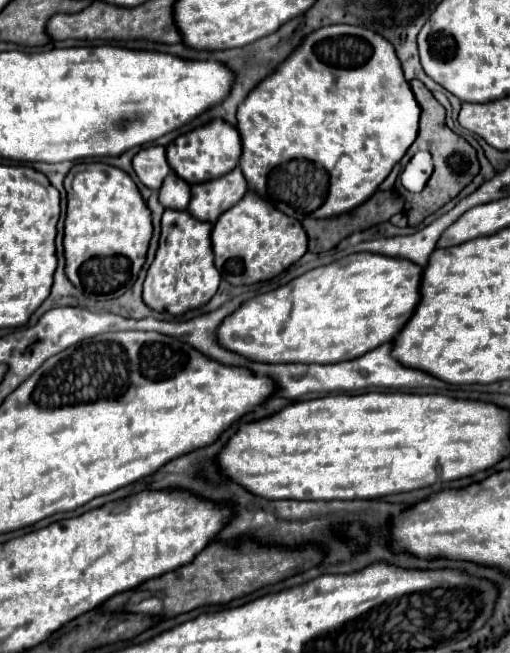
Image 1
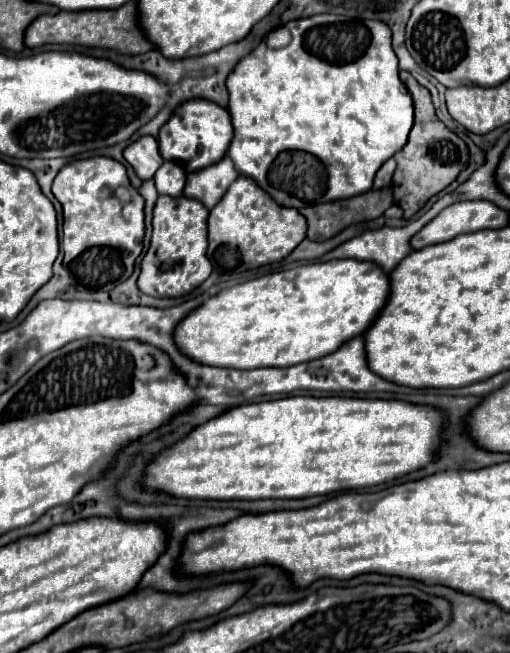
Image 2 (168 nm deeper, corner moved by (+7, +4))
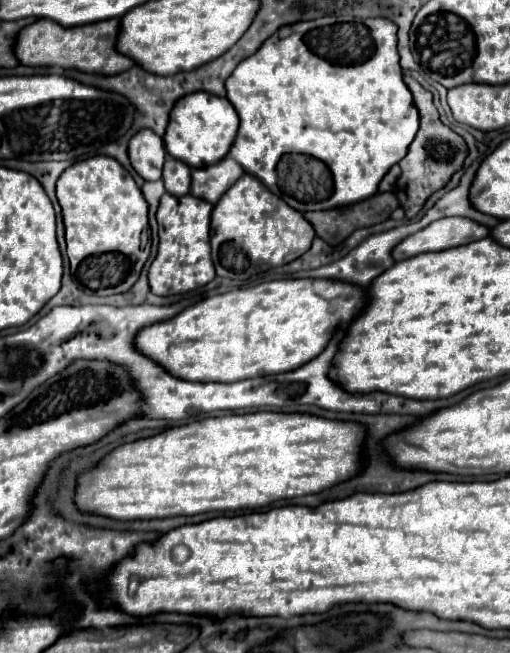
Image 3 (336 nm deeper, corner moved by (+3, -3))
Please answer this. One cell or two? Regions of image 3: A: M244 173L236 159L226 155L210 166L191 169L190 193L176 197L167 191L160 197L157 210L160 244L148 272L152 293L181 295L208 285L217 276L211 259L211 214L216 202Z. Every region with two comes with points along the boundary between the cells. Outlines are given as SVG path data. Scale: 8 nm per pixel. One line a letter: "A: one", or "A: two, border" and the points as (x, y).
A: two, border (189, 193), (201, 197), (213, 205)

